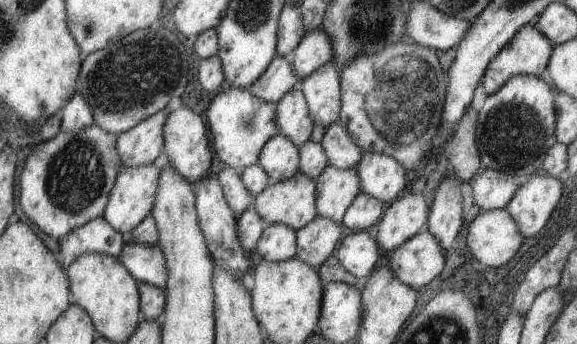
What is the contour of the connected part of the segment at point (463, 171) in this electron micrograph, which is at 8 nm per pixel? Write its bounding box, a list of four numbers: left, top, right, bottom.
[449,106,483,182]

